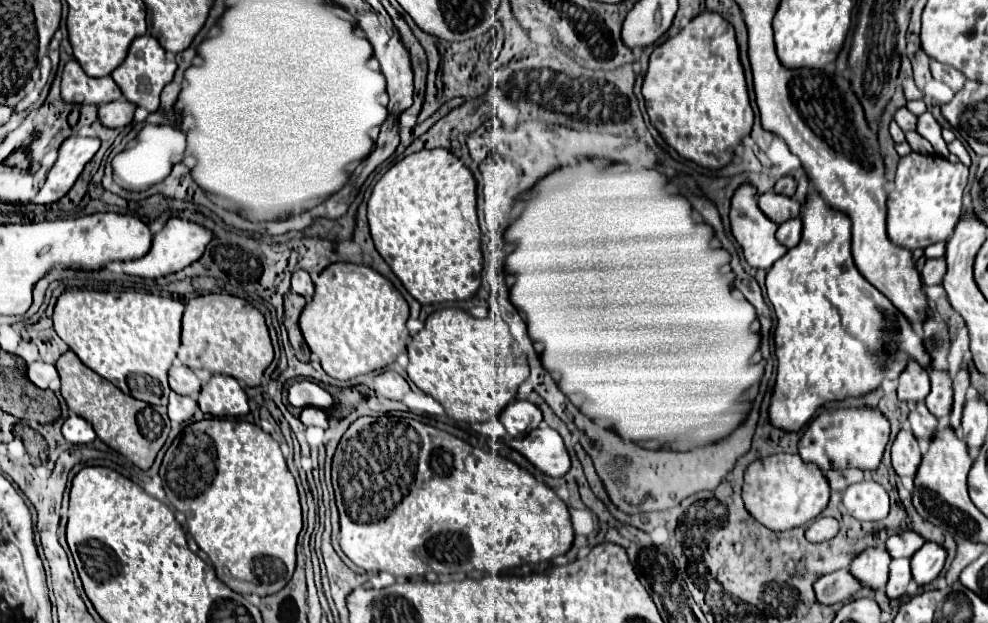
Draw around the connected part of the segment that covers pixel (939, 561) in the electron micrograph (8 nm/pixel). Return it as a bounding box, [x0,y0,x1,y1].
[910,542,946,586]

